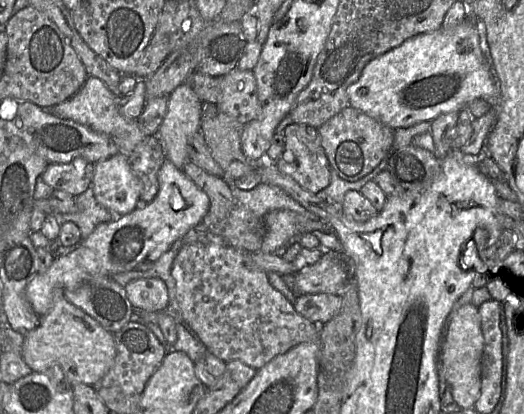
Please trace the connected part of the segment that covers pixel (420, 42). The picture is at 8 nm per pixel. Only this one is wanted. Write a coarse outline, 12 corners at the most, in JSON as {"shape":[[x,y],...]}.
{"shape":[[476,20],[375,57],[349,105],[393,130],[495,106]]}

